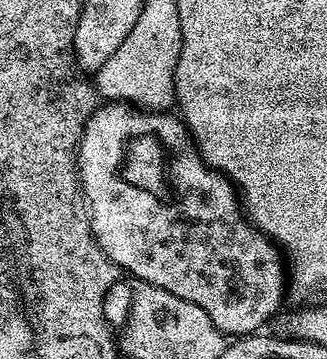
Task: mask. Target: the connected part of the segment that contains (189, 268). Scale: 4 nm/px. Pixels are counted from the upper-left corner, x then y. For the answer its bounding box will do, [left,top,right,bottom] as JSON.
[77,101,285,337]

